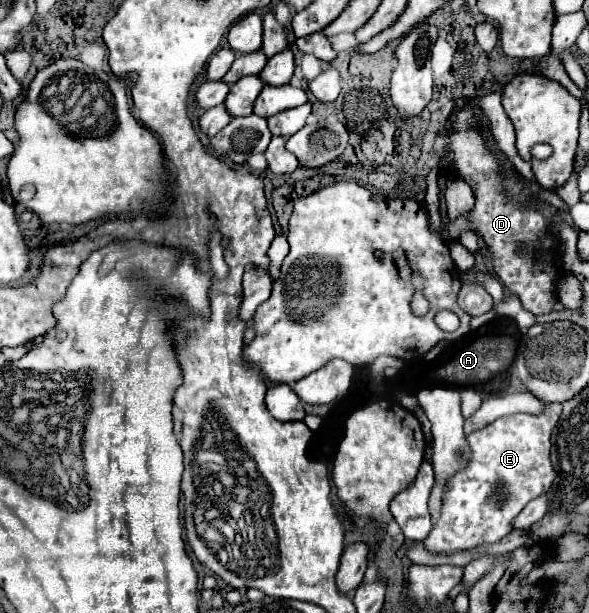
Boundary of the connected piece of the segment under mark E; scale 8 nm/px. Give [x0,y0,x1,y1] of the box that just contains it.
[422,411,558,553]

